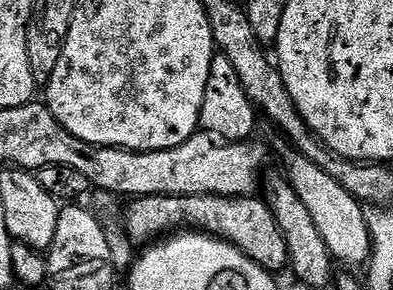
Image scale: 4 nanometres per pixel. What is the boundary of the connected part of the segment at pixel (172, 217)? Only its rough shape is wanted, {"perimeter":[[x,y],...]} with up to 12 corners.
{"perimeter":[[145,197],[127,235],[151,245],[194,229],[272,273],[285,233],[259,197]]}

